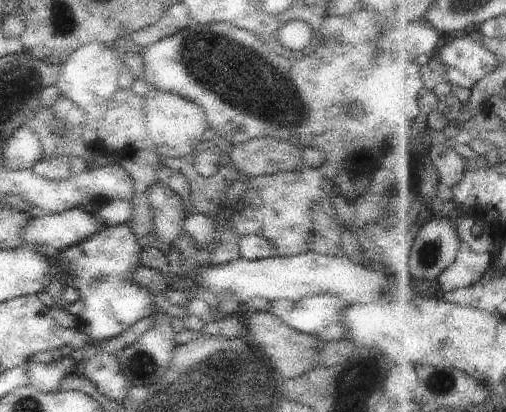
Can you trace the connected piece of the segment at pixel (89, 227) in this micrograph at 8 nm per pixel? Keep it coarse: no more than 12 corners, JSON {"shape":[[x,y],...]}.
{"shape":[[77,207],[33,217],[23,227],[26,246],[57,253],[104,228]]}

